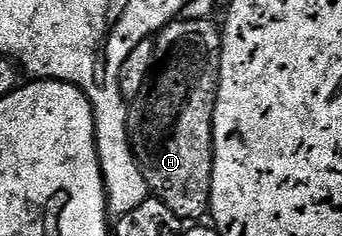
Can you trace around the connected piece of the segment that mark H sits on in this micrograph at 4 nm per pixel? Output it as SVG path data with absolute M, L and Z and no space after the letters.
M178 19L170 21L168 25L161 28L161 32L156 34L155 44L157 46L157 63L153 66L153 76L143 87L140 95L130 104L129 107L129 142L133 144L133 154L137 156L137 162L141 165L143 175L149 184L150 194L158 197L175 215L182 219L188 217L201 217L209 213L209 200L211 199L211 179L213 178L213 116L215 115L215 103L217 102L217 92L219 91L219 71L221 70L221 34L222 30L213 26L212 20L200 21L191 19L186 21Z

